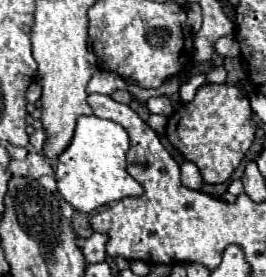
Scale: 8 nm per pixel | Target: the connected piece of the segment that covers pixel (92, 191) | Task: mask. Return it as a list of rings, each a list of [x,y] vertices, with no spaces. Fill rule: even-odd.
[[[81,116],[69,148],[55,160],[55,178],[61,196],[79,212],[93,212],[109,202],[141,196],[143,186],[127,174],[129,134],[117,122],[97,116]]]

